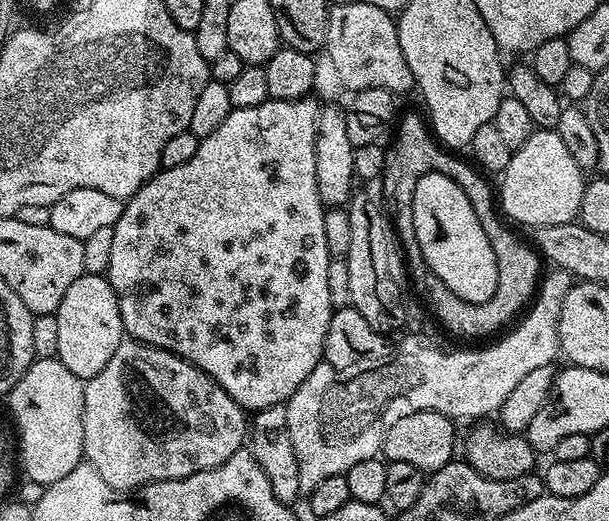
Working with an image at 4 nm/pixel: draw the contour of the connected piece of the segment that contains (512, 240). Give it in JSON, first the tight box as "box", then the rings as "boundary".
{"box":[379,115,543,340],"boundary":[[[404,115],[400,116],[399,122],[396,124],[395,134],[392,136],[392,139],[394,138],[393,148],[391,146],[388,148],[385,156],[385,167],[381,171],[379,180],[382,195],[380,195],[380,198],[383,200],[384,210],[391,220],[392,230],[401,245],[403,262],[412,278],[413,275],[417,279],[426,278],[425,258],[415,237],[413,204],[409,202],[409,191],[415,193],[415,185],[419,181],[419,177],[423,177],[432,171],[451,177],[451,181],[455,181],[455,185],[459,185],[459,189],[463,189],[463,193],[467,193],[471,205],[475,205],[475,217],[479,217],[479,225],[483,225],[483,233],[489,235],[491,249],[497,247],[496,255],[501,255],[501,267],[497,270],[495,293],[491,293],[491,297],[487,301],[482,303],[463,301],[463,297],[455,297],[455,293],[451,293],[451,289],[447,289],[447,285],[443,285],[443,281],[435,278],[428,280],[429,284],[425,287],[425,299],[429,302],[434,317],[441,322],[440,326],[446,332],[450,327],[453,327],[448,333],[450,336],[454,336],[457,331],[461,331],[458,340],[488,340],[490,337],[487,336],[485,331],[489,332],[491,337],[496,336],[498,333],[493,330],[493,327],[497,328],[499,332],[501,331],[497,323],[501,323],[504,328],[508,328],[530,306],[539,286],[539,280],[543,275],[543,270],[541,271],[541,267],[543,268],[542,256],[528,242],[525,244],[512,231],[514,228],[499,214],[499,207],[495,202],[494,184],[492,187],[485,180],[488,178],[472,162],[466,161],[464,163],[463,160],[456,159],[453,156],[456,154],[452,150],[446,149],[438,143],[422,116],[420,119],[417,115]]]}

